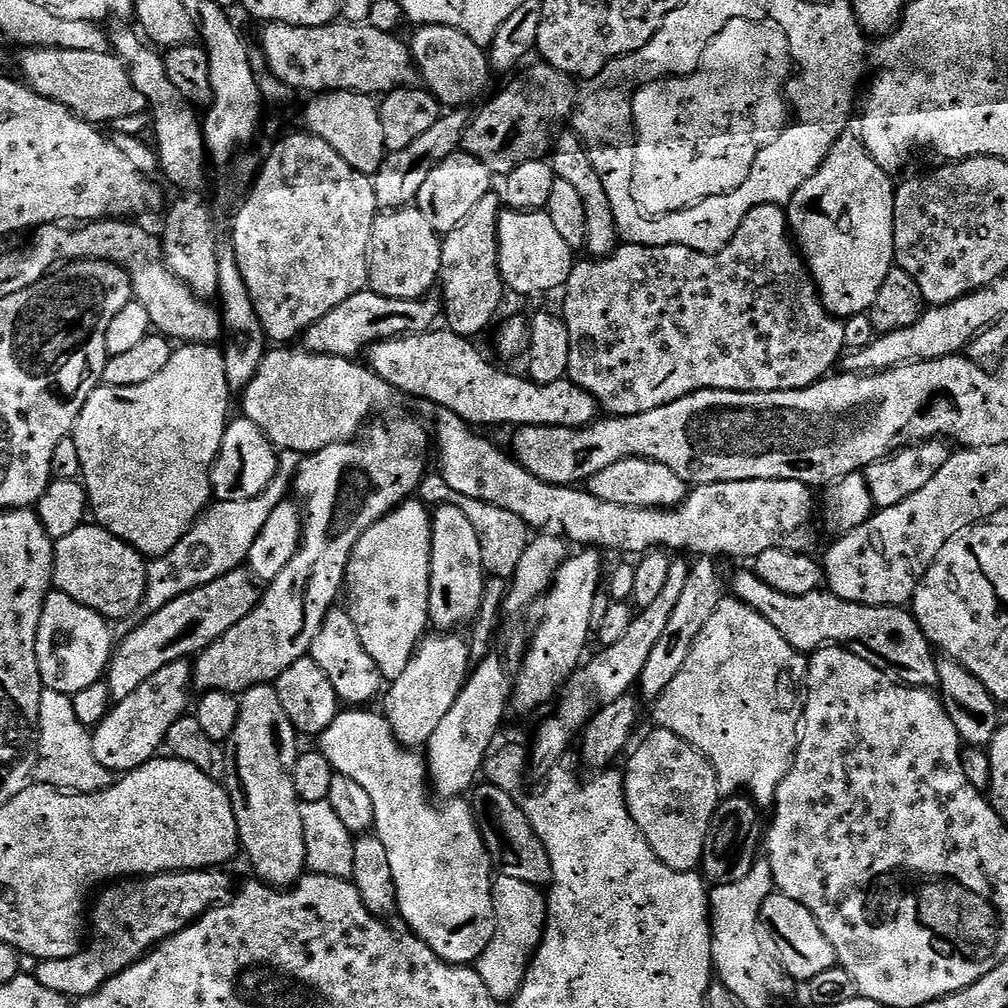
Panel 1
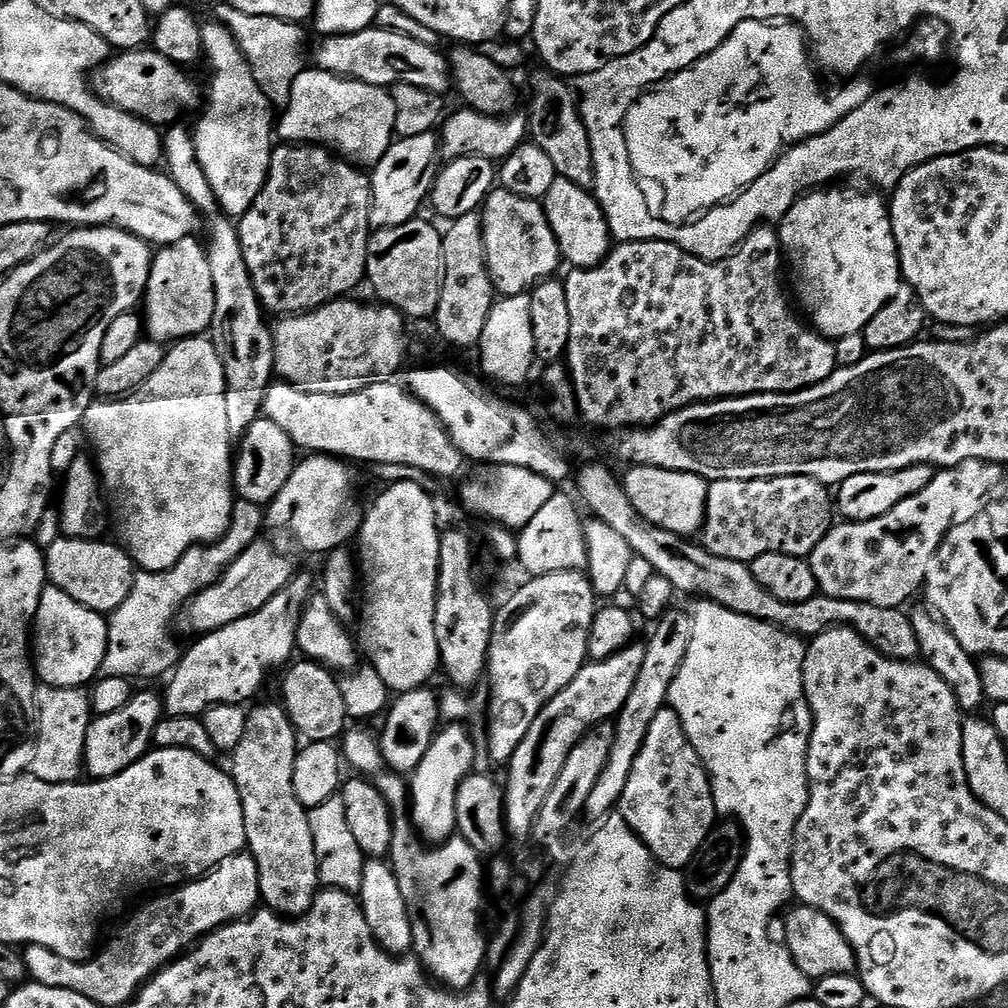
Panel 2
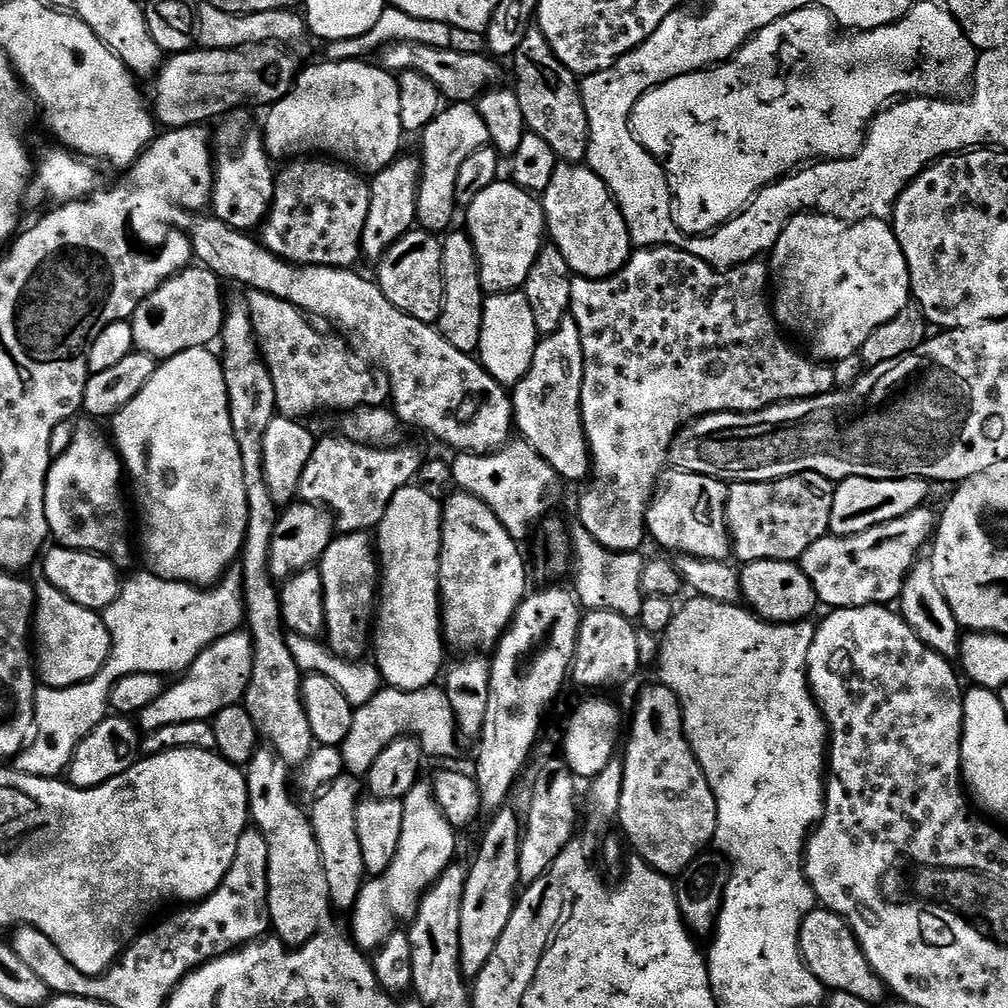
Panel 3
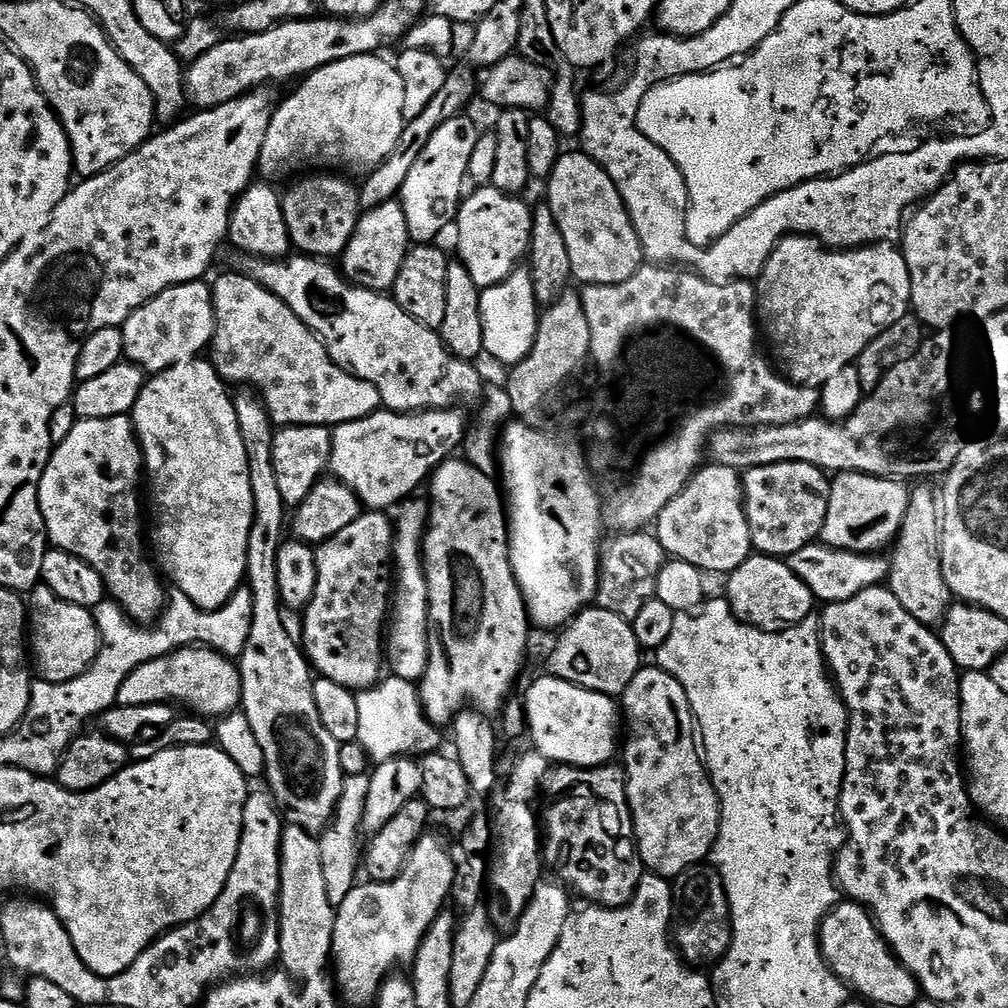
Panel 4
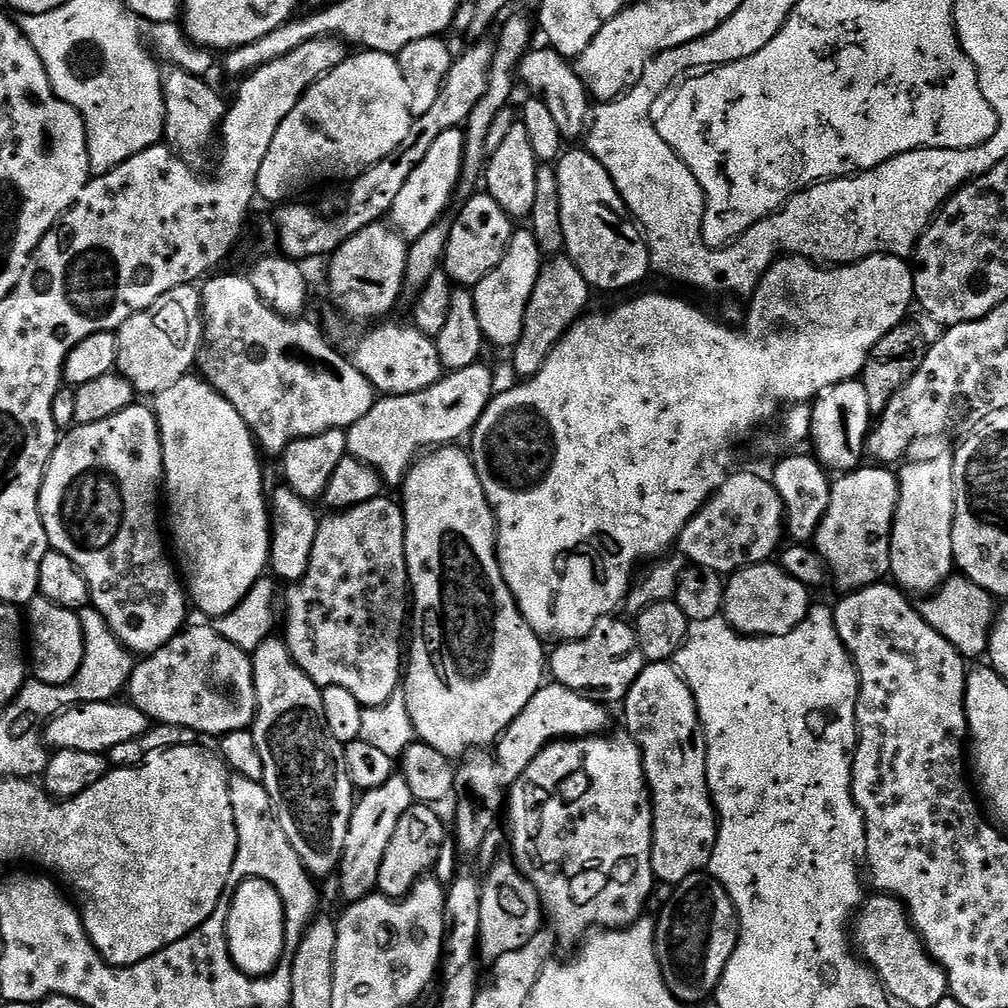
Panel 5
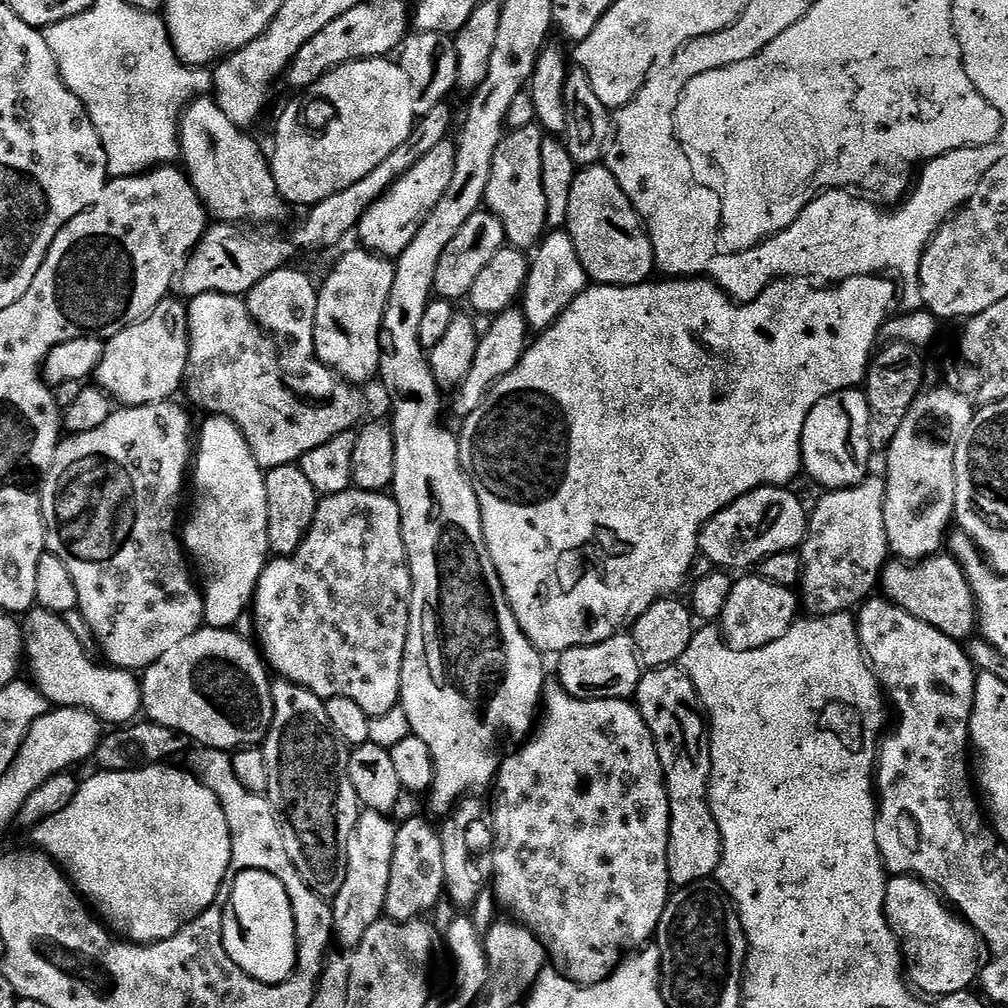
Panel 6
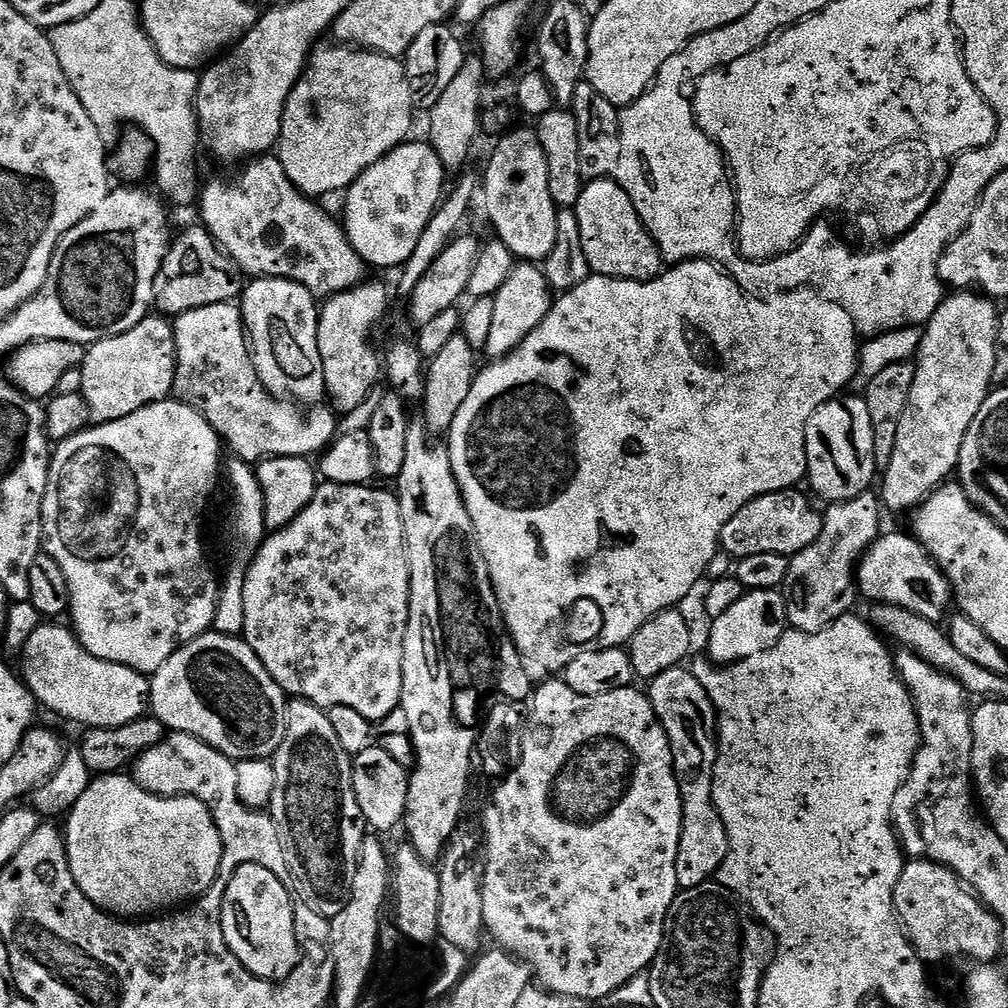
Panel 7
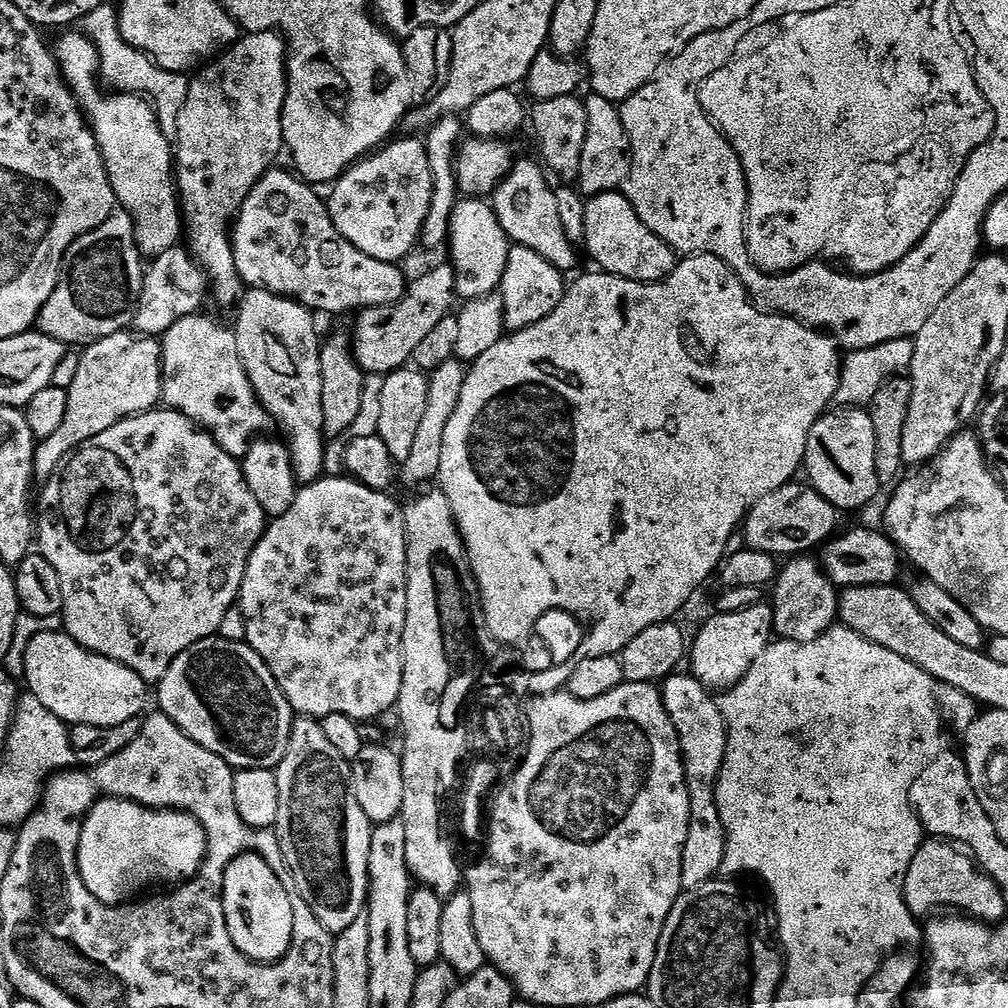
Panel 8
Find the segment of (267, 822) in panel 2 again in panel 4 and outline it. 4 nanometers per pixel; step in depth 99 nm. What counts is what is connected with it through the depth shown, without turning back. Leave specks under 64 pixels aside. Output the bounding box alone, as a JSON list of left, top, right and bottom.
[279,824,336,980]

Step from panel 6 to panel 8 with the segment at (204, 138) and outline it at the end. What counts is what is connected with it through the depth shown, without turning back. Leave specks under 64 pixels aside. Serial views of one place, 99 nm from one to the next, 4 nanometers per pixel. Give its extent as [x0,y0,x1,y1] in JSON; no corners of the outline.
[234,166,406,316]

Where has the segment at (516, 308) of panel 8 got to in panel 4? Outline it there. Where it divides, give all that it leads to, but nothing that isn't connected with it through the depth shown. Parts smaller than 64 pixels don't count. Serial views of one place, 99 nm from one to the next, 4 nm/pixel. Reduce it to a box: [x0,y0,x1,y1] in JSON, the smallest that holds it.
[328,407,466,512]

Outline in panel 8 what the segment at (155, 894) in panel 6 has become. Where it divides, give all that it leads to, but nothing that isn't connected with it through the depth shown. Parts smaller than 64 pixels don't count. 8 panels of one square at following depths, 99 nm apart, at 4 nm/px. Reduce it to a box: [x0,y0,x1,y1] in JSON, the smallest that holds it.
[80,798,208,905]

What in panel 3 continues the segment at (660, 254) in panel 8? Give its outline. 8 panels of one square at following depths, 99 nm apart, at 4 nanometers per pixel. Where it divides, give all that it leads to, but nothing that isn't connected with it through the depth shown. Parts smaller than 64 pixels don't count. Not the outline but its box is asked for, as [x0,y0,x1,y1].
[542,163,634,280]

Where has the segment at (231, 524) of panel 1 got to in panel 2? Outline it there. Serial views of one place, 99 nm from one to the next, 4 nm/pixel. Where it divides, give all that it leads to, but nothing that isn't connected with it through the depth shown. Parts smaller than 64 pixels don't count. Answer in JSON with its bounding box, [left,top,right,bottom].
[102,500,266,678]

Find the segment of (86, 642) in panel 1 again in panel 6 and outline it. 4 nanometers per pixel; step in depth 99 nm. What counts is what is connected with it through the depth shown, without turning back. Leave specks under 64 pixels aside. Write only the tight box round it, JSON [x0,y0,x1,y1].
[23,606,144,726]

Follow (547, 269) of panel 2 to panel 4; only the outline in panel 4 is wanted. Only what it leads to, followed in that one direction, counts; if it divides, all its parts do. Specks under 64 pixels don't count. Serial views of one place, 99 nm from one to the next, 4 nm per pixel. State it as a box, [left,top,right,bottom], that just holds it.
[454,186,533,290]

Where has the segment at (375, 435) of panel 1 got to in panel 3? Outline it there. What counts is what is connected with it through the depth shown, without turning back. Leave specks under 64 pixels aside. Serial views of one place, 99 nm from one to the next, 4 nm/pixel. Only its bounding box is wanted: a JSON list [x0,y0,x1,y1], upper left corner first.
[138,630,254,734]

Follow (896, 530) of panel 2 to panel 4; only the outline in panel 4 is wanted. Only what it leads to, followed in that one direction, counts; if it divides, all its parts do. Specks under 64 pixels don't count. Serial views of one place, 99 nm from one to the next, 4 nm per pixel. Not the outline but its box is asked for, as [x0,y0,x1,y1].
[786,542,890,605]

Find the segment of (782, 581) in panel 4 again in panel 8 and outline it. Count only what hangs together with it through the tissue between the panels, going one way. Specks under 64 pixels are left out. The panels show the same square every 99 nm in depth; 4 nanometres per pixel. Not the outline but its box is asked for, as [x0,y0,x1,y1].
[690,602,774,690]

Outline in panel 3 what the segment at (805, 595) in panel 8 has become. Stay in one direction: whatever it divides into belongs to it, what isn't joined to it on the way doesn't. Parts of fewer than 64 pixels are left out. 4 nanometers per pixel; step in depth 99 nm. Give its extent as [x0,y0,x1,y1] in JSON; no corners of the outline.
[829,478,929,536]

